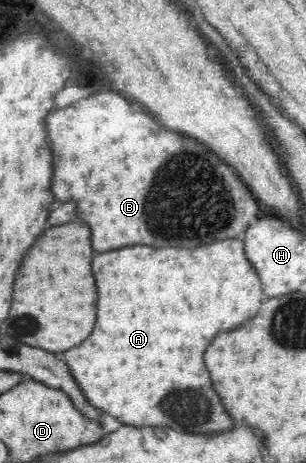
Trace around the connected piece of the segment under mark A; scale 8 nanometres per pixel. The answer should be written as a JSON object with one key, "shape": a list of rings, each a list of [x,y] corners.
{"shape":[[[224,239],[218,241],[214,245],[206,245],[206,247],[194,247],[194,249],[184,249],[184,247],[162,247],[162,249],[154,249],[154,247],[124,247],[124,249],[116,249],[116,251],[108,251],[108,253],[98,253],[92,261],[92,271],[96,275],[96,283],[98,283],[98,321],[96,327],[92,331],[92,335],[82,341],[82,345],[72,347],[70,351],[64,353],[64,361],[72,371],[76,383],[82,387],[86,399],[98,407],[104,409],[106,413],[114,415],[122,423],[128,423],[128,426],[136,427],[178,427],[178,431],[194,431],[198,435],[206,435],[210,431],[230,431],[232,427],[232,417],[224,411],[220,397],[214,393],[212,389],[212,381],[210,375],[206,371],[204,365],[204,351],[210,345],[210,341],[222,333],[222,331],[230,331],[236,325],[252,319],[258,309],[260,309],[260,301],[262,301],[262,283],[258,279],[258,273],[254,271],[254,267],[250,267],[250,261],[246,259],[244,253],[244,243],[240,239]]]}

